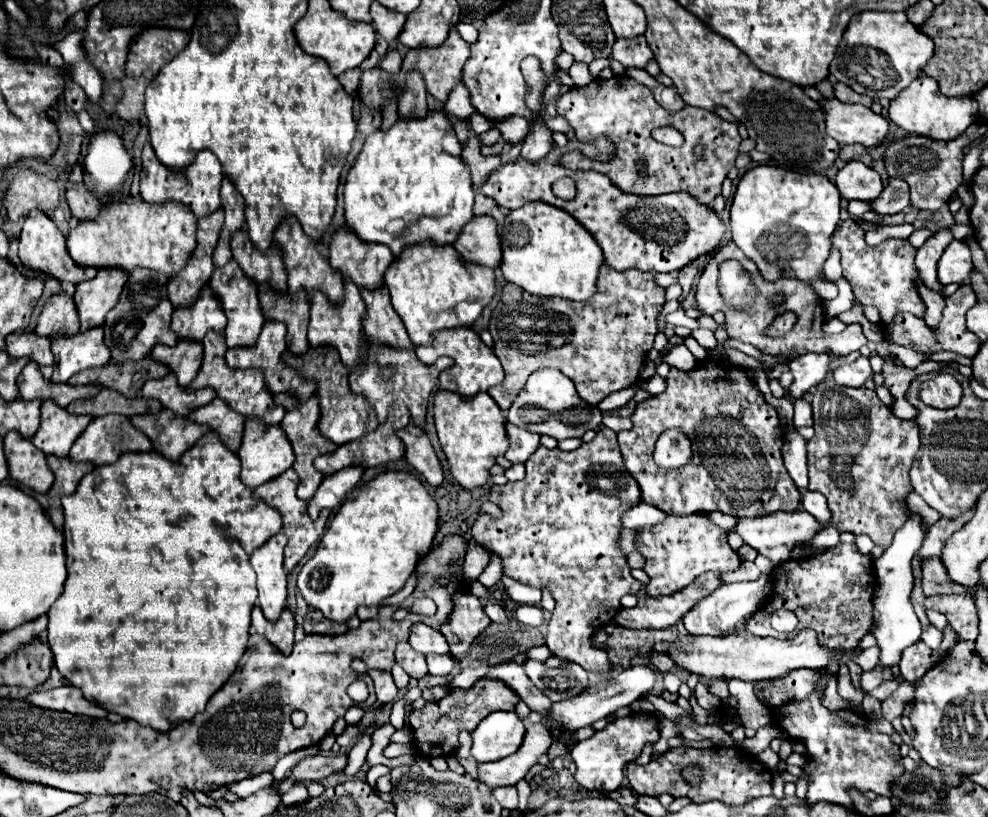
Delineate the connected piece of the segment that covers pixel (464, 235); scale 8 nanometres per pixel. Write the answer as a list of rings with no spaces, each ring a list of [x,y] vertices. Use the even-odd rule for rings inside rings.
[[[473,216],[453,242],[453,248],[475,264],[499,268],[499,236],[493,216]]]

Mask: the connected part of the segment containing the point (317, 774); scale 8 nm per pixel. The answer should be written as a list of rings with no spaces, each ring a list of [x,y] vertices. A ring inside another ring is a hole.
[[[347,752],[345,754],[339,754],[339,756],[323,756],[323,754],[317,754],[317,756],[311,756],[311,758],[305,758],[301,760],[291,772],[289,778],[285,778],[283,782],[279,782],[279,792],[287,792],[295,782],[317,782],[317,780],[323,780],[335,772],[343,772],[343,768],[347,766]]]

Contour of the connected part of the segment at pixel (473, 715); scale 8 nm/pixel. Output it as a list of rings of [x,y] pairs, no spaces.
[[[479,680],[473,688],[461,690],[455,688],[447,698],[437,702],[427,702],[421,710],[413,710],[409,716],[409,724],[413,726],[413,738],[417,744],[417,750],[423,756],[443,756],[453,754],[457,748],[457,734],[459,730],[471,732],[485,716],[489,716],[495,710],[515,710],[519,702],[519,696],[501,680]]]

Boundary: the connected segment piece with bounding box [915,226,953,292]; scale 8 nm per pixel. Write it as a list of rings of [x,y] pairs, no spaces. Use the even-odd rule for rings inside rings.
[[[945,226],[945,228],[939,228],[935,234],[931,234],[931,238],[917,250],[915,264],[917,264],[917,270],[919,270],[921,278],[923,278],[923,284],[927,288],[933,288],[935,292],[943,290],[943,286],[939,284],[939,280],[935,280],[935,264],[941,258],[943,250],[947,248],[947,244],[951,240],[953,240],[953,234]]]

